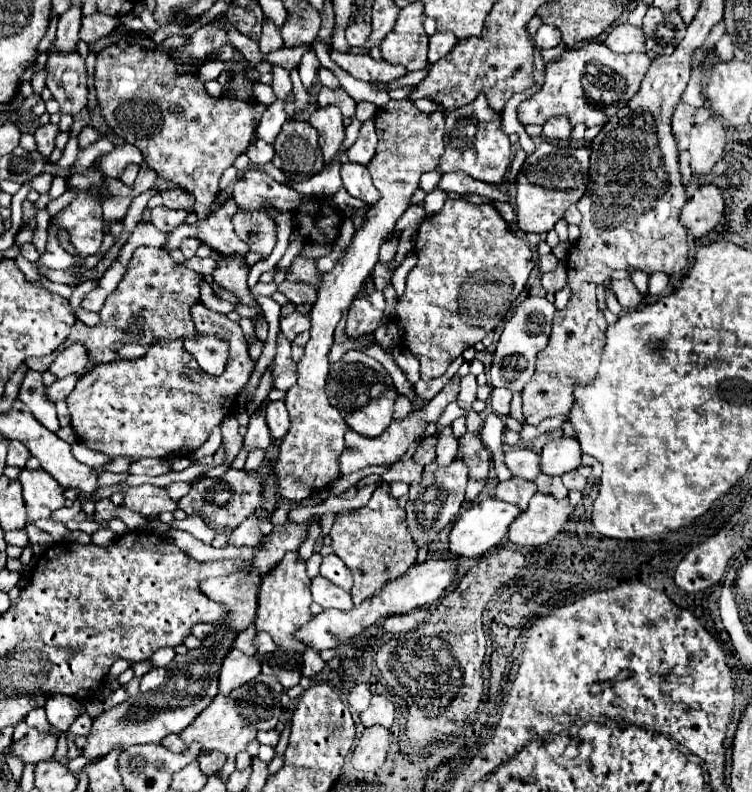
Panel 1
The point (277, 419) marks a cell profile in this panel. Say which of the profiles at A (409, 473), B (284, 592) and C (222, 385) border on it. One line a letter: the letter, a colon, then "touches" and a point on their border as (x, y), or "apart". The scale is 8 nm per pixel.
A: apart
B: apart
C: apart

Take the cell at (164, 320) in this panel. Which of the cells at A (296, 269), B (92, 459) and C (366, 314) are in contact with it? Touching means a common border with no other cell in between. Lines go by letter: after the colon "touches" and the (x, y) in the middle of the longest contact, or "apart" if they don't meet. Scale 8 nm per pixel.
A: apart
B: apart
C: apart

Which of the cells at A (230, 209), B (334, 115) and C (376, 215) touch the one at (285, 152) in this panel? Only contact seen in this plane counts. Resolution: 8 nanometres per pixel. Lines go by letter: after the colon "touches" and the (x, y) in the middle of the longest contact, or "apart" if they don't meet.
A: apart
B: touches (317, 142)
C: apart

